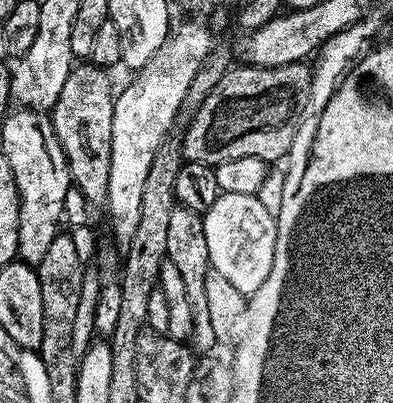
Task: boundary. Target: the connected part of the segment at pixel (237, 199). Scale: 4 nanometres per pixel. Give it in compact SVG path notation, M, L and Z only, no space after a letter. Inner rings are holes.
M221 193L216 202L202 216L204 234L200 237L208 246L208 258L213 271L224 274L236 290L252 294L264 286L268 270L272 270L272 254L276 247L279 221L268 211L257 196Z

